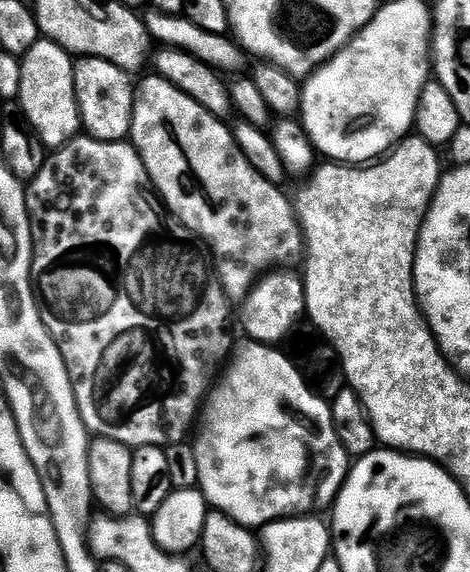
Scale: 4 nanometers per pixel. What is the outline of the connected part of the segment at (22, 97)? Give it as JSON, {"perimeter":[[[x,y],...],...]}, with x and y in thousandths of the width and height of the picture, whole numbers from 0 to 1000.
{"perimeter":[[[98,66],[83,68],[45,103],[45,157],[36,180],[49,192],[49,205],[64,229],[91,250],[94,260],[130,260],[172,231],[160,164],[162,107],[149,91]]]}

